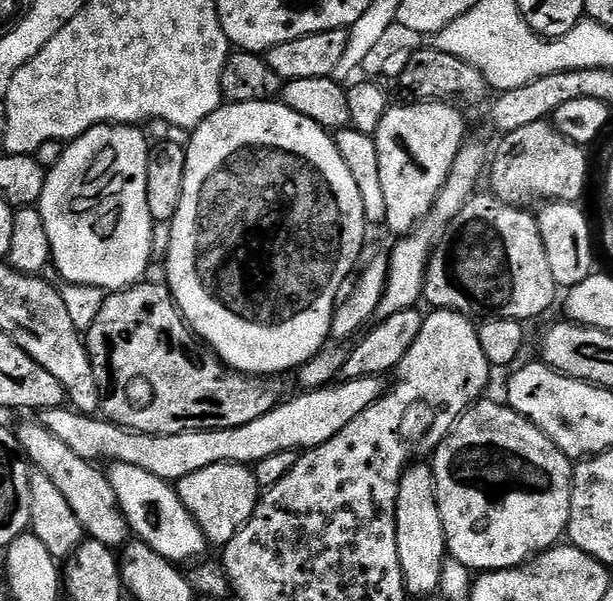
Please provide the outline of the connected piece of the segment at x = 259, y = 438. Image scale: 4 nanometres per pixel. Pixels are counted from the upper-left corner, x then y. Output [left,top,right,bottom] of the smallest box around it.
[40,376,388,484]

